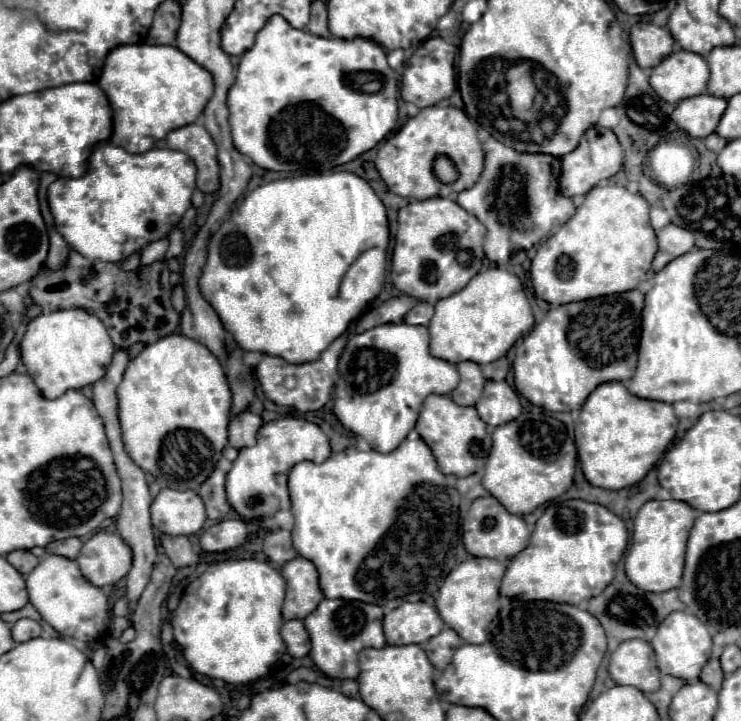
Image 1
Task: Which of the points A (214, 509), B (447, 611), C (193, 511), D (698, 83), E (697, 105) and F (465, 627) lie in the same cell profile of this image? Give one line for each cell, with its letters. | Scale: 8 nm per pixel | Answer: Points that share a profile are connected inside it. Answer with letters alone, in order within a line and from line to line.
A
B F
C
D
E

